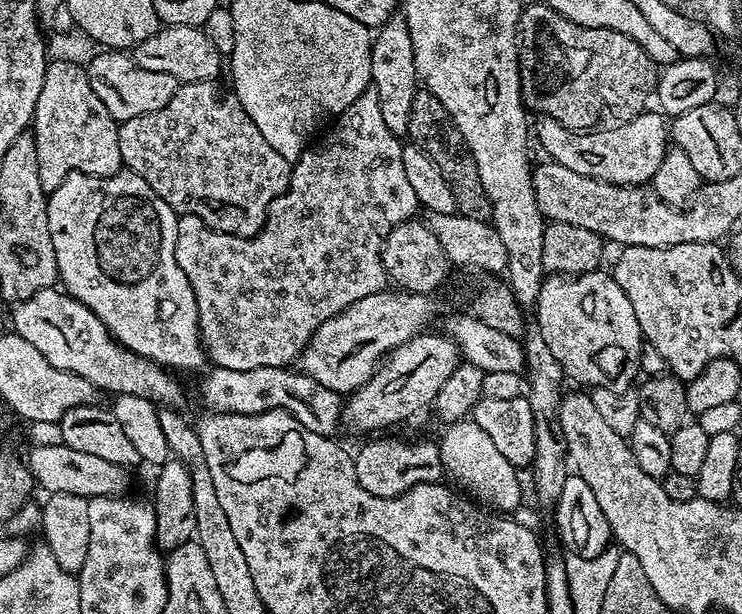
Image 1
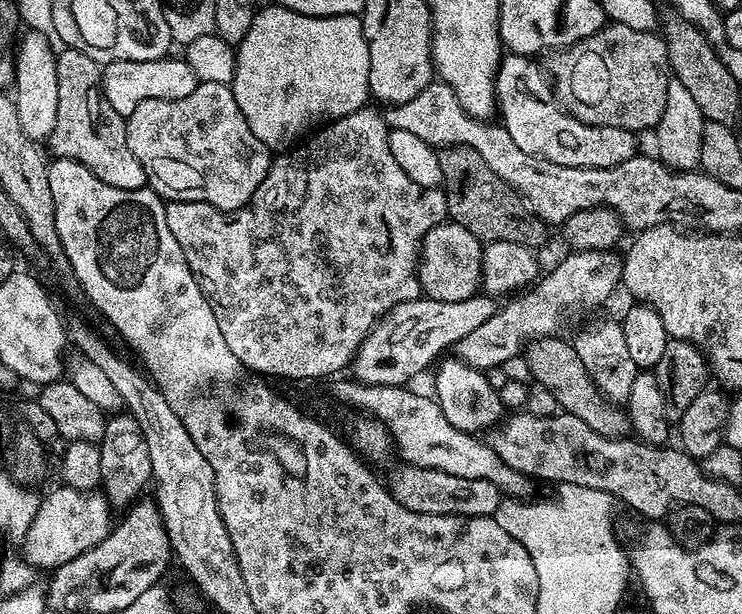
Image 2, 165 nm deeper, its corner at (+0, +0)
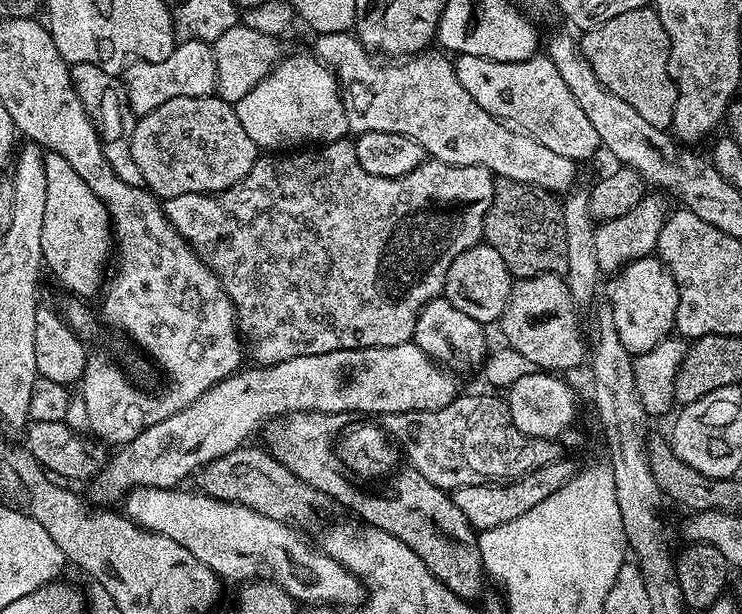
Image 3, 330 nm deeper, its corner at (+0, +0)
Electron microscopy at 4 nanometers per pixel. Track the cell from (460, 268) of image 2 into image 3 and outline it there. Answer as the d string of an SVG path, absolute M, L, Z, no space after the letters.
M481 242L470 250L462 250L462 254L450 262L442 296L450 302L450 306L455 306L457 310L462 310L462 314L474 318L474 322L491 326L499 321L500 315L506 310L513 283L512 271L506 262L502 262L502 254L498 254L494 246Z

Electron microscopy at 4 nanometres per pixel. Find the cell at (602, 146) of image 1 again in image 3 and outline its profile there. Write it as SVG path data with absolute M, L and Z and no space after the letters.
M535 54L520 62L496 62L490 58L457 55L454 67L458 82L466 86L470 98L474 98L482 110L534 137L542 142L542 146L554 150L554 154L583 162L601 151L602 145L590 118L586 118L582 106L574 102L574 94L570 94L566 82L562 82L562 74L558 74L547 55Z

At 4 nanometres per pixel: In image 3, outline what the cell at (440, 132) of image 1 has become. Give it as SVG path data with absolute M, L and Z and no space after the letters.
M503 178L496 180L494 196L484 219L484 240L502 254L502 262L506 262L516 278L547 272L560 274L568 267L561 201L553 193L529 184Z

